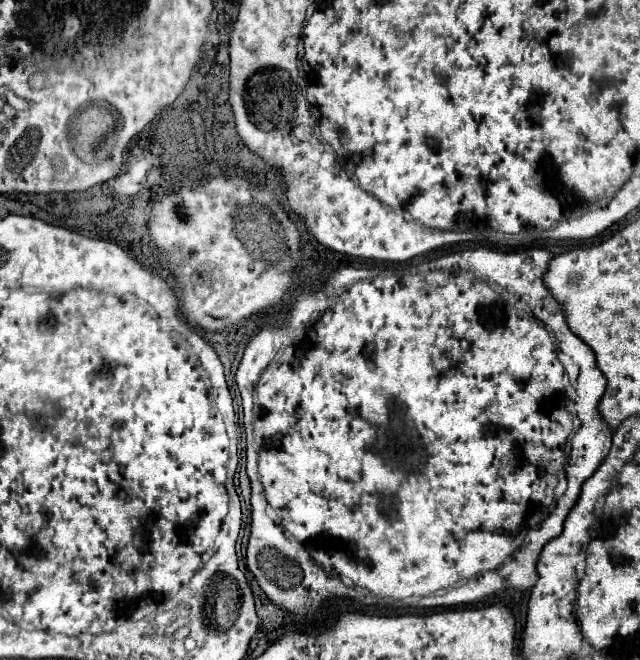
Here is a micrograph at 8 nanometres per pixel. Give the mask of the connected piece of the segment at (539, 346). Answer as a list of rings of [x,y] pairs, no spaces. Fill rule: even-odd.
[[[480,247],[480,248],[476,248],[476,249],[471,249],[471,250],[470,250],[470,249],[468,249],[468,250],[464,250],[464,252],[454,252],[454,254],[446,254],[446,256],[442,256],[442,258],[438,258],[438,260],[432,260],[432,262],[430,262],[430,264],[428,264],[428,266],[430,266],[430,270],[434,270],[434,272],[428,272],[428,274],[424,274],[424,276],[422,276],[422,274],[420,274],[420,276],[416,276],[416,274],[410,274],[410,272],[396,272],[396,274],[388,274],[388,276],[386,276],[386,274],[380,274],[380,276],[366,276],[366,278],[364,278],[364,276],[360,276],[360,270],[354,270],[354,268],[346,268],[346,270],[350,270],[350,274],[338,274],[338,276],[340,276],[340,278],[338,278],[338,276],[336,276],[336,278],[330,278],[330,284],[332,284],[332,286],[334,286],[334,288],[320,288],[320,290],[314,290],[314,292],[316,292],[316,308],[312,308],[312,316],[314,316],[314,318],[316,318],[316,320],[314,320],[314,322],[312,322],[312,326],[308,326],[308,322],[306,322],[306,330],[304,330],[304,332],[302,332],[302,330],[296,330],[296,332],[292,332],[292,338],[290,338],[290,340],[286,340],[286,344],[284,344],[284,346],[282,346],[282,348],[280,348],[280,350],[278,350],[278,354],[276,354],[276,356],[274,356],[274,340],[276,340],[276,336],[280,336],[280,332],[284,332],[284,328],[286,328],[286,324],[284,324],[284,322],[280,322],[280,324],[278,324],[278,326],[272,326],[272,324],[264,324],[264,326],[262,326],[262,328],[260,328],[260,332],[258,332],[258,334],[254,334],[254,336],[252,336],[252,338],[250,338],[250,340],[248,340],[248,344],[246,344],[246,350],[244,350],[244,356],[242,356],[242,360],[240,360],[240,364],[238,364],[238,370],[236,370],[236,384],[238,384],[238,390],[240,390],[240,394],[242,394],[242,406],[244,406],[244,424],[246,424],[246,426],[252,426],[252,418],[254,418],[254,416],[252,416],[252,398],[254,398],[254,384],[256,384],[256,380],[258,380],[258,378],[260,378],[260,374],[262,374],[262,370],[264,370],[264,380],[260,380],[260,384],[256,384],[256,422],[254,422],[254,436],[258,436],[258,438],[262,438],[262,446],[260,446],[260,452],[258,452],[258,468],[260,468],[260,473],[259,473],[259,474],[260,474],[260,480],[258,480],[258,468],[256,468],[256,452],[254,452],[254,450],[252,450],[252,448],[250,448],[250,452],[248,452],[248,464],[246,464],[246,470],[248,470],[248,478],[250,478],[250,482],[252,482],[252,498],[250,498],[250,504],[252,504],[252,516],[250,516],[250,538],[248,538],[248,552],[246,552],[246,566],[248,566],[248,570],[250,570],[250,572],[252,572],[252,574],[254,574],[254,578],[256,578],[256,580],[258,580],[258,584],[260,584],[260,588],[262,588],[262,592],[264,592],[264,594],[266,594],[266,598],[268,598],[268,600],[270,600],[270,602],[272,602],[272,604],[274,604],[274,606],[278,606],[278,608],[280,608],[280,610],[284,610],[284,612],[290,612],[290,614],[294,614],[294,616],[308,616],[308,618],[314,618],[314,616],[316,616],[316,614],[318,614],[318,610],[320,610],[320,606],[322,606],[322,604],[324,604],[324,602],[328,602],[328,600],[330,600],[330,598],[340,598],[340,596],[342,596],[342,598],[350,598],[350,599],[353,599],[353,600],[356,600],[356,601],[362,601],[362,600],[369,600],[369,590],[370,590],[370,592],[372,592],[372,594],[376,594],[376,596],[388,596],[388,598],[404,598],[404,600],[403,600],[403,601],[404,601],[404,602],[403,602],[403,603],[404,603],[404,606],[412,606],[412,607],[422,607],[422,608],[424,608],[424,607],[437,607],[437,606],[456,606],[456,605],[467,605],[467,604],[472,604],[472,603],[475,603],[475,602],[478,602],[478,600],[482,600],[482,598],[484,598],[484,596],[490,596],[490,595],[493,595],[493,594],[494,594],[494,593],[496,593],[496,592],[498,592],[498,591],[501,591],[501,590],[504,590],[504,589],[506,589],[506,588],[514,588],[514,589],[518,589],[518,590],[530,590],[530,588],[532,588],[532,586],[534,586],[534,584],[536,584],[536,580],[538,580],[538,574],[536,574],[536,560],[538,560],[538,554],[540,554],[540,550],[542,550],[542,548],[544,548],[544,544],[546,544],[546,542],[550,542],[550,540],[552,540],[552,538],[556,538],[556,536],[560,536],[560,534],[562,534],[562,524],[564,524],[564,520],[566,520],[566,516],[568,516],[568,512],[570,512],[570,508],[572,508],[572,506],[574,506],[574,504],[576,504],[576,500],[578,500],[578,496],[580,496],[580,488],[582,488],[582,484],[584,484],[584,482],[586,482],[586,480],[588,480],[588,478],[590,478],[590,476],[592,476],[592,474],[594,474],[594,472],[596,472],[596,468],[598,468],[598,466],[600,466],[600,462],[602,462],[602,460],[604,460],[604,456],[606,456],[606,454],[608,454],[608,452],[610,452],[610,442],[612,442],[612,430],[610,430],[610,426],[608,426],[608,424],[606,424],[606,420],[604,420],[604,418],[602,418],[602,416],[600,416],[600,412],[598,412],[598,404],[600,404],[600,400],[602,400],[602,396],[604,396],[604,390],[606,390],[606,378],[604,378],[604,374],[602,374],[602,372],[600,372],[600,370],[598,370],[598,368],[596,368],[596,360],[594,360],[594,352],[592,352],[592,348],[590,348],[590,346],[586,346],[586,344],[584,344],[584,342],[582,342],[582,340],[580,340],[580,338],[578,338],[578,336],[576,336],[576,334],[574,334],[574,332],[572,332],[572,330],[570,330],[570,328],[568,328],[568,324],[566,324],[566,316],[564,316],[564,310],[562,310],[562,306],[560,306],[560,302],[558,302],[558,300],[554,300],[554,296],[552,296],[552,294],[550,294],[550,290],[548,290],[548,288],[546,288],[546,284],[544,284],[544,274],[546,274],[546,270],[548,270],[548,264],[550,264],[550,260],[552,260],[552,254],[550,254],[550,252],[548,252],[548,250],[540,250],[540,248],[530,248],[530,249],[526,249],[526,250],[522,250],[522,252],[517,252],[517,251],[510,251],[510,252],[506,252],[506,251],[501,251],[501,250],[499,250],[499,249],[495,249],[495,248],[484,248],[484,247]],[[444,270],[470,270],[470,272],[474,272],[474,274],[476,274],[476,278],[486,278],[486,280],[490,280],[490,282],[496,282],[496,284],[498,284],[498,286],[502,286],[502,288],[504,288],[504,290],[508,290],[508,292],[512,292],[512,294],[516,294],[516,296],[520,296],[520,298],[522,298],[522,300],[524,300],[524,302],[526,302],[526,304],[528,304],[528,306],[530,306],[530,310],[532,310],[532,314],[534,314],[534,316],[536,316],[536,318],[538,318],[538,320],[542,320],[542,322],[544,322],[544,324],[546,324],[546,326],[548,326],[548,328],[550,328],[550,330],[552,330],[552,332],[554,332],[554,338],[556,338],[556,346],[558,346],[558,350],[560,350],[560,354],[558,354],[558,350],[556,350],[556,346],[554,346],[554,344],[552,344],[552,336],[550,336],[550,334],[548,334],[548,330],[546,330],[546,328],[544,328],[544,326],[540,326],[540,322],[538,322],[538,320],[536,320],[536,318],[534,318],[534,316],[532,316],[532,314],[528,314],[528,312],[524,312],[524,310],[516,310],[516,308],[514,308],[514,306],[512,306],[512,308],[504,308],[504,304],[508,304],[508,302],[504,302],[504,300],[502,300],[502,298],[500,298],[500,294],[492,294],[492,292],[494,292],[494,290],[492,290],[492,288],[490,288],[490,286],[488,286],[488,284],[486,284],[486,282],[480,282],[480,280],[474,280],[474,282],[470,282],[470,276],[468,276],[468,274],[466,274],[466,272],[460,272],[460,274],[452,274],[452,272],[444,272]],[[336,288],[338,288],[338,298],[336,298],[336,302],[334,302],[334,304],[332,304],[332,308],[326,308],[326,306],[328,306],[328,304],[330,304],[330,302],[332,302],[332,300],[334,300],[334,296],[336,296]],[[566,372],[568,372],[568,376],[570,376],[570,384],[572,384],[572,386],[574,386],[574,390],[576,390],[576,414],[578,414],[578,418],[580,418],[580,422],[582,422],[582,426],[580,426],[580,428],[578,428],[578,432],[576,432],[576,434],[574,434],[574,438],[572,438],[572,442],[570,442],[570,454],[568,454],[568,466],[566,466],[566,478],[568,478],[568,488],[566,488],[566,492],[564,492],[564,496],[562,496],[562,498],[560,498],[560,500],[557,500],[557,501],[555,501],[555,504],[554,504],[554,505],[553,505],[553,504],[552,504],[552,490],[554,490],[554,486],[556,486],[556,484],[558,484],[558,472],[560,472],[560,470],[562,470],[562,462],[564,462],[564,446],[566,446],[566,440],[568,440],[568,434],[570,434],[570,432],[572,432],[572,414],[570,414],[570,410],[568,410],[568,406],[566,406],[566,392],[564,392],[564,388],[566,388],[566,386],[568,386],[568,376],[566,376]],[[532,524],[536,524],[536,526],[538,526],[538,524],[540,524],[540,525],[541,525],[541,526],[540,526],[540,527],[537,527],[537,528],[538,528],[538,532],[536,532],[536,538],[534,538],[534,540],[532,540],[532,542],[528,542],[528,544],[524,544],[524,548],[520,548],[520,544],[522,544],[522,540],[524,540],[524,532],[526,532],[526,528],[530,528],[530,526],[532,526]],[[438,590],[448,590],[448,592],[446,592],[446,593],[445,593],[445,594],[442,594],[442,595],[441,595],[441,596],[439,596],[439,599],[438,599],[438,600],[437,600],[437,601],[436,601],[436,602],[425,602],[425,596],[432,596],[432,594],[436,594],[436,592],[438,592]]]

